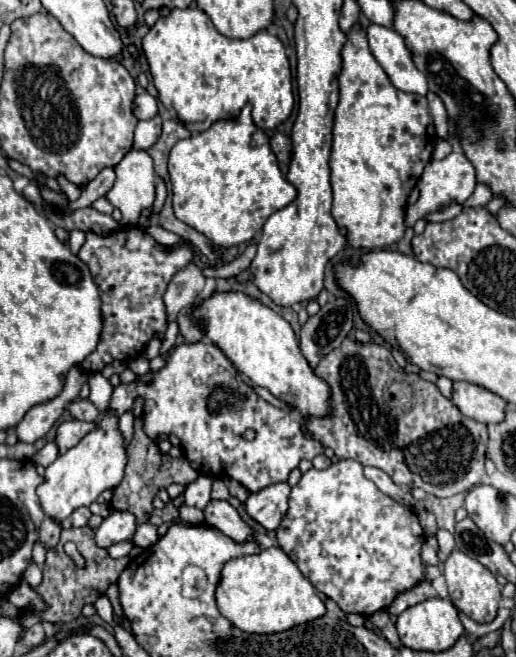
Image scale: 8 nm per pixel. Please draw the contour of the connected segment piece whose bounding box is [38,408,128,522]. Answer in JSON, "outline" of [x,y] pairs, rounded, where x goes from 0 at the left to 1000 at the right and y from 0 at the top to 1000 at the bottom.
{"outline":[[[209,621],[198,627],[178,658],[171,658],[147,679],[112,694],[89,712],[89,734],[74,743],[74,755],[89,785],[120,795],[124,788],[132,788],[132,782],[140,782],[140,776],[174,770],[190,758],[190,752],[198,752],[202,746],[217,746],[236,734],[244,703],[244,673],[229,648],[229,633],[217,621]]]}

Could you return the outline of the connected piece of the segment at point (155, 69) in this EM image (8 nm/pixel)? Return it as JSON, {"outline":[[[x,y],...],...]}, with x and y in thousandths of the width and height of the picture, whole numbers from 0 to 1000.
{"outline":[[[337,12],[275,58],[306,152],[333,180],[357,186],[368,201],[395,201],[407,189],[457,177],[473,158],[488,161],[488,183],[508,198],[547,189],[570,161],[566,113],[547,64],[516,46],[481,61],[430,55],[388,12]]]}

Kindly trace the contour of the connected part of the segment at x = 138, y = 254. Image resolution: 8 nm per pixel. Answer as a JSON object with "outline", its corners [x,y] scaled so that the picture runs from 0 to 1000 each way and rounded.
{"outline":[[[233,347],[209,359],[167,353],[167,368],[151,384],[155,396],[171,402],[182,429],[194,438],[202,502],[186,536],[178,536],[155,560],[167,566],[194,566],[205,554],[233,548],[248,551],[275,539],[279,527],[302,511],[314,514],[322,502],[322,469],[314,451],[329,423],[360,408],[376,393],[360,374],[314,374],[279,347]]]}

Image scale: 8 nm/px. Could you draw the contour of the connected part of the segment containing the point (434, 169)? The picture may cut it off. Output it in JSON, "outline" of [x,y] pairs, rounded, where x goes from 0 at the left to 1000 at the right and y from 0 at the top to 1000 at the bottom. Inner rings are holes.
{"outline":[[[876,231],[860,244],[833,244],[829,253],[822,256],[818,268],[814,268],[814,277],[810,277],[814,301],[806,304],[806,311],[789,315],[785,344],[798,344],[814,332],[826,332],[837,323],[857,320],[860,314],[895,311],[919,292],[919,283],[922,283],[919,253],[895,231]]]}

